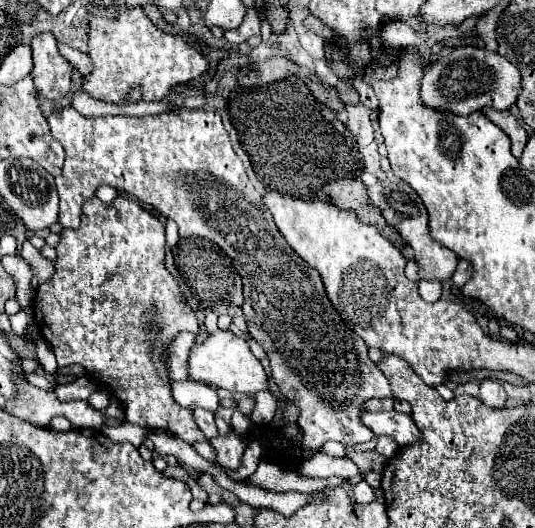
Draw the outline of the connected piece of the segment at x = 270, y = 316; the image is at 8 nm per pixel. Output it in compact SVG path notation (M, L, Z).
M56 109L48 117L48 123L52 137L66 149L66 165L60 177L56 177L62 227L76 229L80 225L84 201L92 199L100 185L110 185L116 191L124 191L130 197L152 205L164 217L174 219L178 223L180 237L206 237L218 243L236 265L236 271L244 283L242 305L248 319L248 333L264 347L270 359L272 377L278 389L282 389L282 395L300 409L300 441L286 441L284 437L278 439L274 429L258 425L258 437L264 443L266 457L276 455L276 463L286 465L298 459L302 451L320 451L326 441L354 445L374 437L374 433L360 421L360 413L364 411L364 401L372 397L392 397L390 383L378 365L370 361L366 343L342 323L340 315L330 305L318 271L306 265L280 235L270 211L266 211L266 205L262 203L260 193L248 181L242 161L232 149L230 135L224 129L218 111L180 109L178 113L162 115L106 115L90 119L82 117L76 109Z

